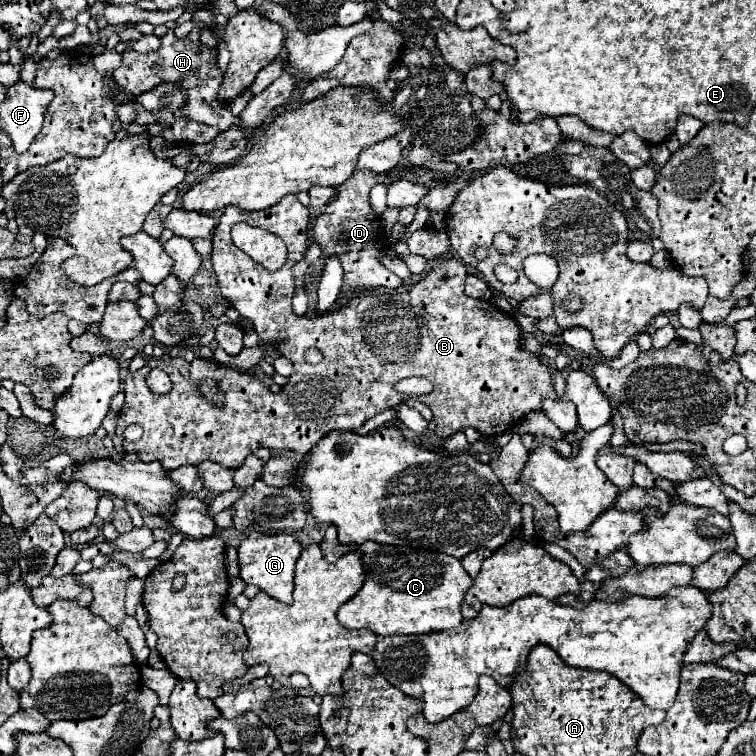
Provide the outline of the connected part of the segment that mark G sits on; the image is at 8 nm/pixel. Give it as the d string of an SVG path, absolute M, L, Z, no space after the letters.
M251 531L247 539L243 539L239 547L239 577L247 585L257 585L269 597L291 603L293 601L293 581L295 581L295 563L301 555L301 545L293 535L263 535L259 531Z

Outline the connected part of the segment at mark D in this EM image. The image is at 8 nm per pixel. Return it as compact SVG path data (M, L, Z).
M357 169L351 175L351 179L339 187L339 197L335 201L331 201L331 205L327 205L315 217L313 227L311 227L313 243L317 243L321 247L323 257L327 257L327 259L337 257L343 265L345 277L343 277L343 287L341 287L341 295L339 295L341 299L345 299L361 289L377 289L377 287L399 289L399 287L403 287L403 279L399 279L395 273L385 269L379 259L389 245L385 239L385 231L381 227L379 215L373 211L371 201L369 201L369 191L377 183L391 185L393 177L389 173L373 173L369 169Z

